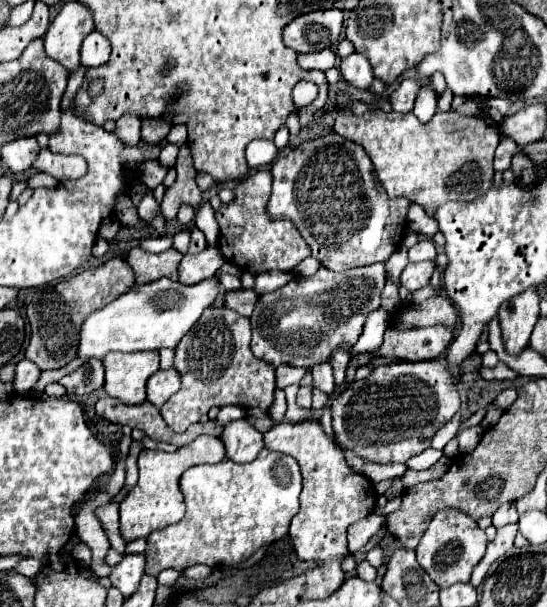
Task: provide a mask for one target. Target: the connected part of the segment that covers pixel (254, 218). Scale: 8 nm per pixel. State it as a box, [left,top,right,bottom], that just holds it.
[217,168,311,274]

